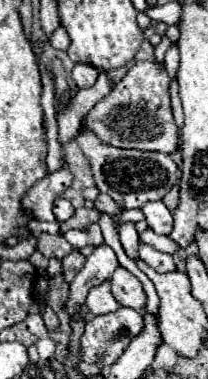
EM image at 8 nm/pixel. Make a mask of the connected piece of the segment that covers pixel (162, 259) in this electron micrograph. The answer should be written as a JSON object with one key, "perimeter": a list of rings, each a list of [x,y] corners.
{"perimeter":[[[140,241],[140,259],[150,265],[152,269],[156,269],[158,273],[166,273],[166,271],[174,271],[176,265],[172,261],[172,255],[168,253],[162,253],[162,251],[156,251],[154,247],[146,245]]]}

